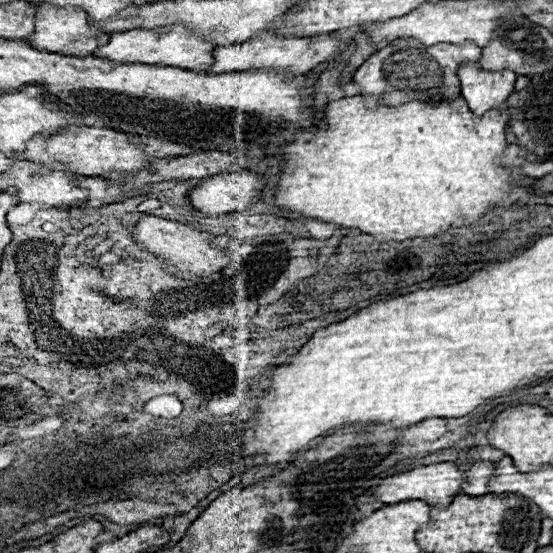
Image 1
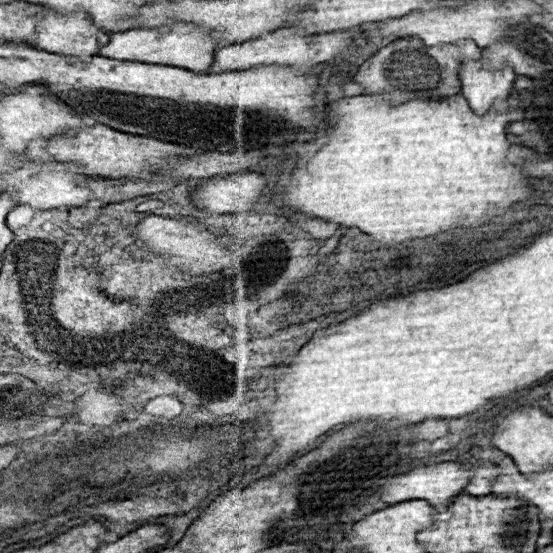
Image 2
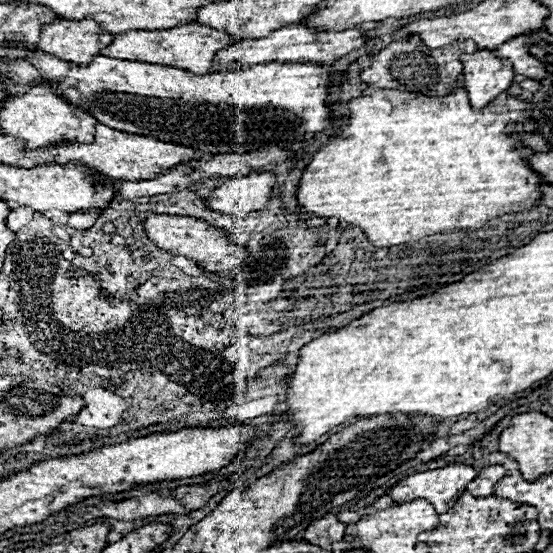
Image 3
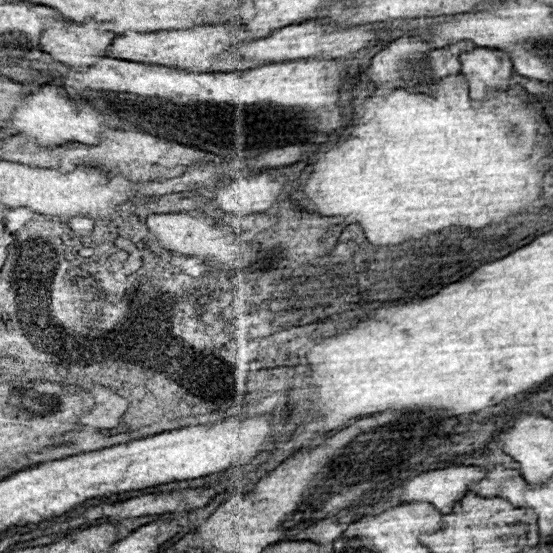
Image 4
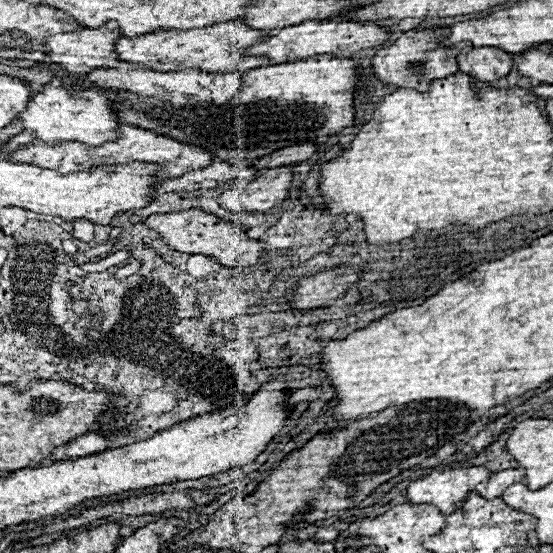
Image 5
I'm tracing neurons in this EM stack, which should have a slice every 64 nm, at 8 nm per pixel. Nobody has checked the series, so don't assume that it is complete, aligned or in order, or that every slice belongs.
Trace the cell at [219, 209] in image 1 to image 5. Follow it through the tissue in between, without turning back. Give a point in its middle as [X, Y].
[266, 192]

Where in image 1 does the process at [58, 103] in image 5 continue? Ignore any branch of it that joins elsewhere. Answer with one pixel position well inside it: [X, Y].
[10, 120]

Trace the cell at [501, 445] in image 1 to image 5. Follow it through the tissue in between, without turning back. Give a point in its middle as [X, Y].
[546, 448]

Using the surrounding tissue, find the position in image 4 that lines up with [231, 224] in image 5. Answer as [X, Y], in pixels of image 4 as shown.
[231, 224]

